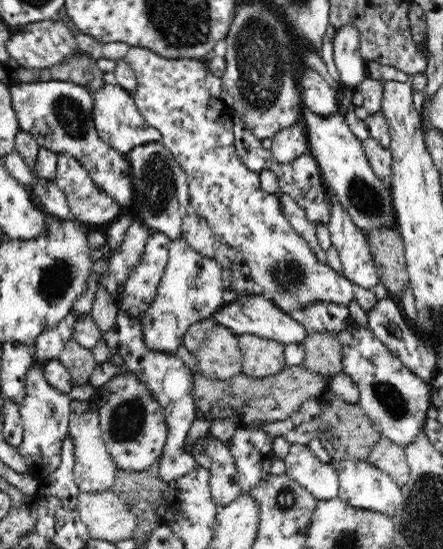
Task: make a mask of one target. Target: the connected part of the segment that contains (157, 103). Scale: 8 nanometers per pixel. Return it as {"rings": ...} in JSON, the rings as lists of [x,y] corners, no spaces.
{"rings":[[[130,47],[124,59],[135,73],[135,89],[132,97],[145,123],[161,133],[161,142],[173,153],[188,177],[189,209],[205,219],[218,243],[225,243],[243,256],[255,284],[262,288],[262,294],[273,305],[285,313],[300,318],[301,310],[313,303],[347,305],[356,300],[363,310],[375,306],[377,297],[371,289],[349,282],[335,272],[327,263],[317,259],[309,244],[287,221],[281,208],[281,193],[267,193],[259,185],[257,172],[248,170],[237,155],[233,137],[232,112],[221,99],[211,96],[205,86],[207,67],[197,59],[163,58],[152,50]]]}

